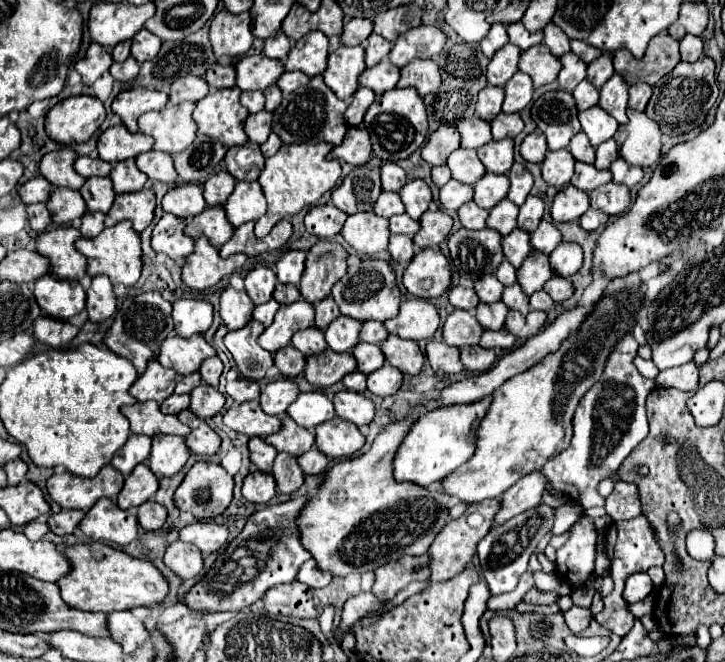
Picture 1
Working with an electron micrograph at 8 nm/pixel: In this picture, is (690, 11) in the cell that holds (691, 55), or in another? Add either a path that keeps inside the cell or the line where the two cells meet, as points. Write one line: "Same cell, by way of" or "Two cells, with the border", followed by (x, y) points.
Two cells, with the border (680, 42), (680, 40), (683, 39), (685, 35), (688, 34), (701, 36)

